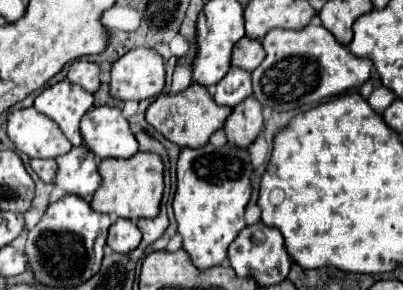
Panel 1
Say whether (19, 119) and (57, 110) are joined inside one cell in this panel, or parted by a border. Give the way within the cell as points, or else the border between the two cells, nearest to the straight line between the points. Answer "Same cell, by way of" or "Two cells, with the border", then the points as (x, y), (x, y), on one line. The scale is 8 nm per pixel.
Two cells, with the border (33, 107), (40, 114), (51, 118), (58, 125), (61, 133), (73, 144), (73, 147)

